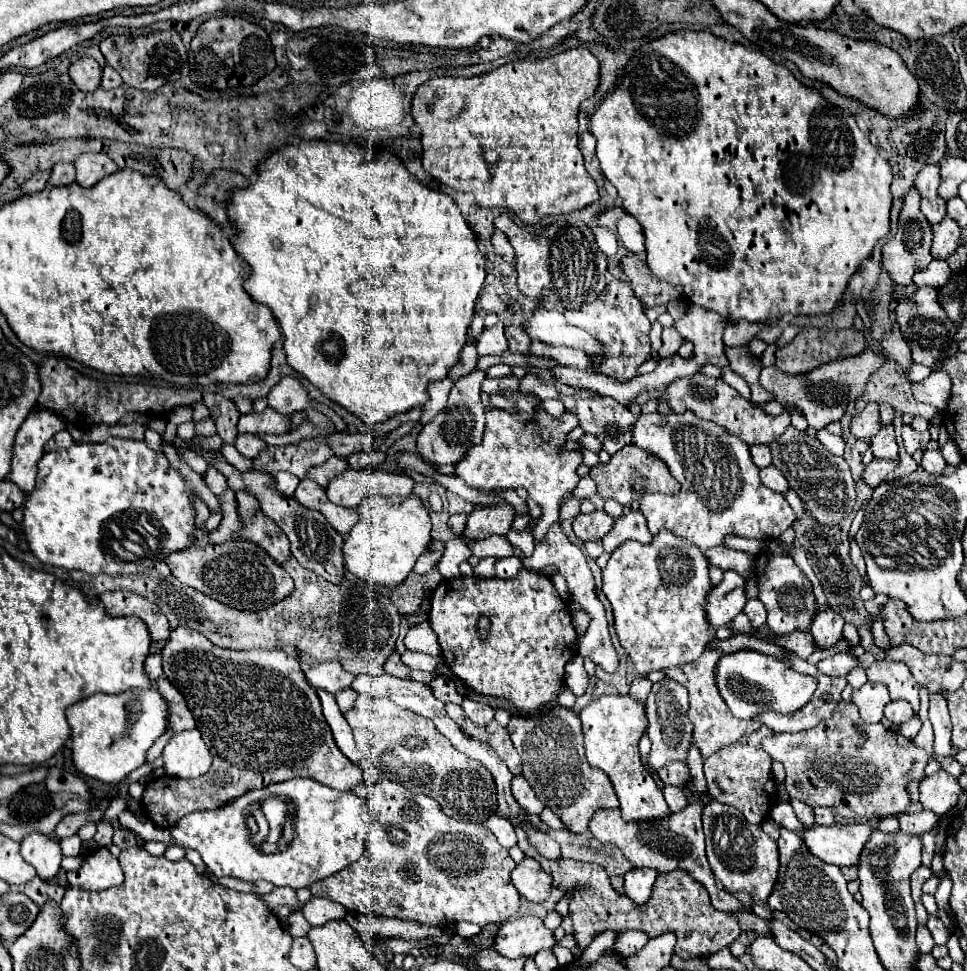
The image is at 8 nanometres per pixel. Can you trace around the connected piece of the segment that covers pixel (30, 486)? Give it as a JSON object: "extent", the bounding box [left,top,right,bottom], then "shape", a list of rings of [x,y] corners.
{"extent":[12,407,66,493],"shape":[[[44,407],[32,411],[24,425],[20,425],[14,441],[14,457],[12,457],[12,481],[24,489],[24,493],[32,493],[36,487],[38,461],[44,455],[44,445],[54,433],[64,429],[66,423],[58,413],[52,413]]]}

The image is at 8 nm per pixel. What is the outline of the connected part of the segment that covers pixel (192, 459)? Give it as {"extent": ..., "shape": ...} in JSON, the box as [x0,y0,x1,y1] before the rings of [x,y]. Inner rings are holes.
{"extent":[177,447,208,476],"shape":[[[178,447],[177,452],[179,457],[184,460],[192,470],[201,476],[205,475],[208,464],[200,455],[187,447]]]}

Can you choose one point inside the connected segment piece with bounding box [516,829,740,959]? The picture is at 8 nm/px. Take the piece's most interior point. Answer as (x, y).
(679, 904)

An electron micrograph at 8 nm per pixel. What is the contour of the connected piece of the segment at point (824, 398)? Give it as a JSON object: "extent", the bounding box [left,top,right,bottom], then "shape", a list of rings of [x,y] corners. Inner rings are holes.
{"extent":[761,351,880,429],"shape":[[[864,351],[854,357],[838,357],[830,363],[824,363],[808,373],[790,375],[780,371],[778,367],[764,367],[761,373],[761,384],[778,403],[798,407],[808,425],[814,429],[824,429],[830,421],[840,421],[840,417],[846,413],[846,407],[850,401],[858,399],[864,393],[868,375],[880,367],[880,359],[872,351]]]}

